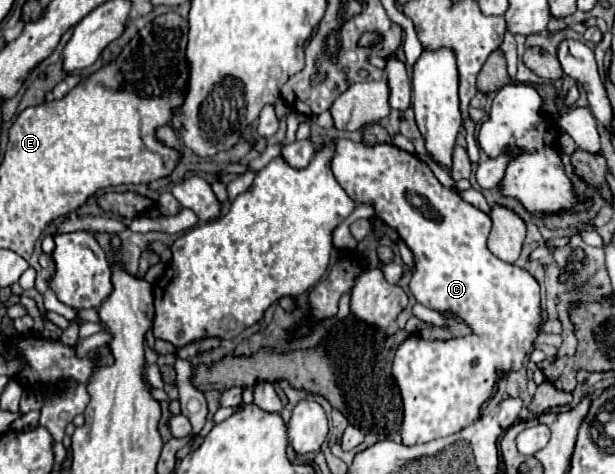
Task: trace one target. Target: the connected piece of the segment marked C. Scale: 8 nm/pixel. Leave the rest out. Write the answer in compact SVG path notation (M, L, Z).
M335 139L335 145L337 153L331 161L331 169L339 185L357 203L373 201L377 217L399 231L401 239L411 249L415 257L415 271L409 283L411 295L417 299L417 303L435 309L443 317L445 313L457 315L469 327L467 335L453 337L449 341L425 341L413 333L397 347L393 359L393 377L403 397L403 443L417 445L453 435L481 415L481 405L489 399L495 383L509 371L519 371L525 357L531 353L533 341L541 327L539 283L527 269L505 263L487 249L491 217L463 201L455 191L443 187L427 163L395 145L385 143L367 147L359 141Z

